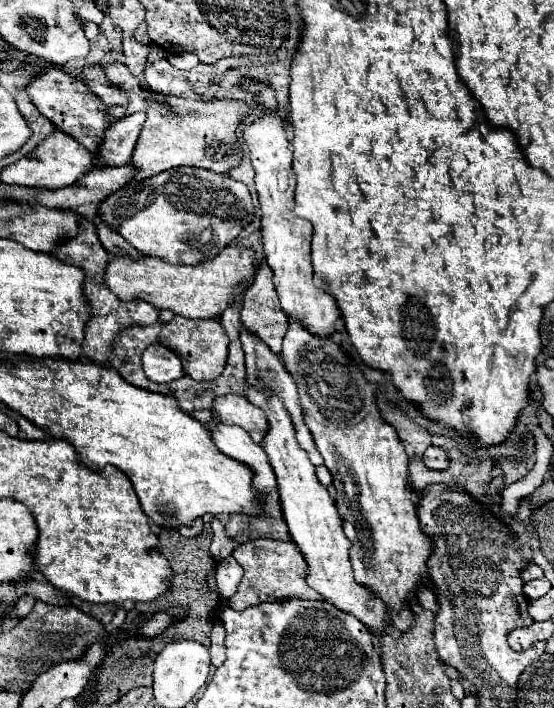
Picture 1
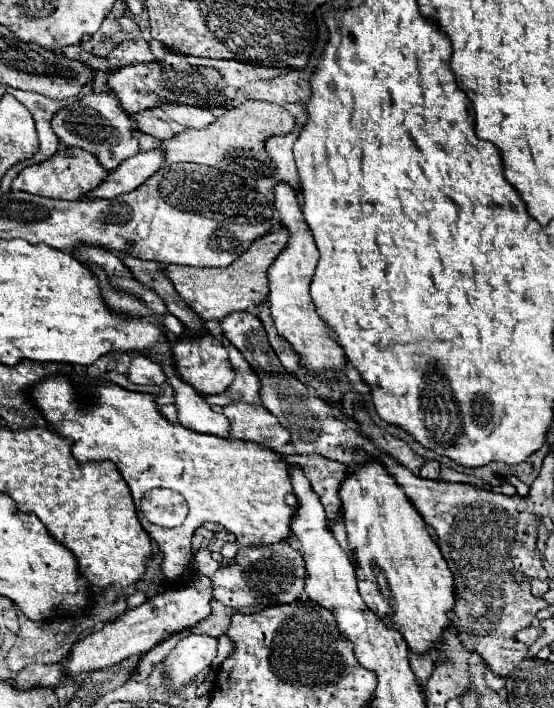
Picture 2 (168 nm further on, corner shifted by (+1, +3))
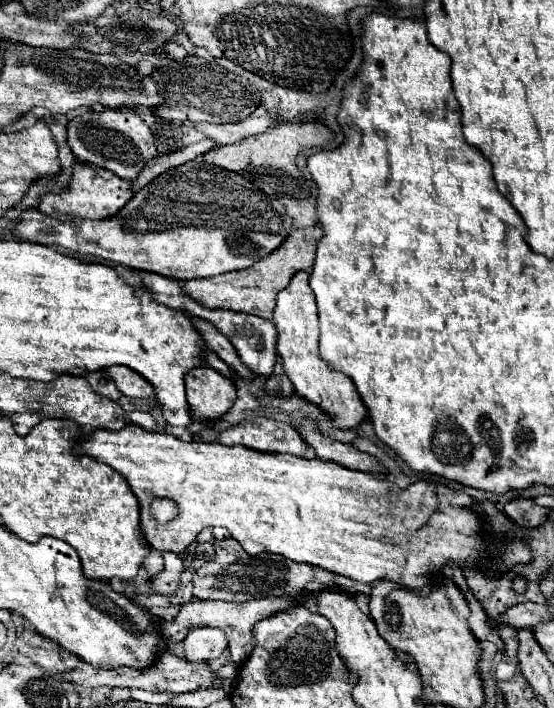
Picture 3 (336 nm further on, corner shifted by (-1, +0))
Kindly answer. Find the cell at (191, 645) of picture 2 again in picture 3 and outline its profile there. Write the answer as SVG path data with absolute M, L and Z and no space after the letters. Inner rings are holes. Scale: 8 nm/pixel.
M203 627L197 631L191 631L183 639L183 655L187 661L207 661L211 663L217 659L227 647L227 637L221 629Z

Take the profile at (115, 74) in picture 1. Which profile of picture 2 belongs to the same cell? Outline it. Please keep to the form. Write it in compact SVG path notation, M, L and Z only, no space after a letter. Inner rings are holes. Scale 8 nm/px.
M163 104L161 108L167 112L167 116L171 120L179 122L185 128L203 128L203 126L209 126L211 120L215 120L213 114L205 108L195 108L195 106L189 108L189 106L183 106L183 104L179 104L179 106L177 104L173 104L173 106Z

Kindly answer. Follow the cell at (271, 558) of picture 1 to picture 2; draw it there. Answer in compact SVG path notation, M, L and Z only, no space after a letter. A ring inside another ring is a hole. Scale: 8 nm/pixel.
M287 542L273 546L241 546L231 564L221 566L213 576L213 598L231 608L289 604L301 598L305 586L305 560Z

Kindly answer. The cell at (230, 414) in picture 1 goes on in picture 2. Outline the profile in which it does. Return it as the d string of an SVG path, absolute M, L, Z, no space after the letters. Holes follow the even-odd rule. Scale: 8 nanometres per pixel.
M235 402L223 408L225 418L231 422L231 438L245 442L261 442L269 448L281 450L289 444L289 432L279 424L279 420L265 410L261 404Z

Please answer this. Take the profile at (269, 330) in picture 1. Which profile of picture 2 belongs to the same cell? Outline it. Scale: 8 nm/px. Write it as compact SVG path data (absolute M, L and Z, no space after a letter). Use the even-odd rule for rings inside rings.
M261 304L259 306L259 318L267 330L267 336L269 336L269 344L271 348L275 350L277 358L281 360L281 364L285 366L287 372L295 372L299 368L299 356L291 350L291 346L287 344L287 340L283 340L277 332L275 332L275 324L271 322L271 314L269 314L269 306L267 304Z

